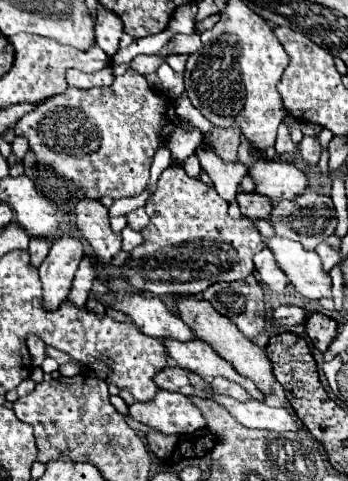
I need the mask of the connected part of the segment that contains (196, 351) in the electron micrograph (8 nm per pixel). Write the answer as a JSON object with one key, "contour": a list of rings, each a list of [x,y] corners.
{"contour":[[[163,339],[163,345],[169,353],[169,357],[173,361],[177,361],[179,367],[185,367],[201,377],[227,377],[235,383],[239,383],[253,399],[263,401],[261,391],[257,391],[257,387],[253,385],[251,379],[245,379],[241,375],[237,375],[237,371],[225,361],[221,359],[211,345],[207,345],[201,339],[191,339],[191,341],[177,341],[177,339]]]}

